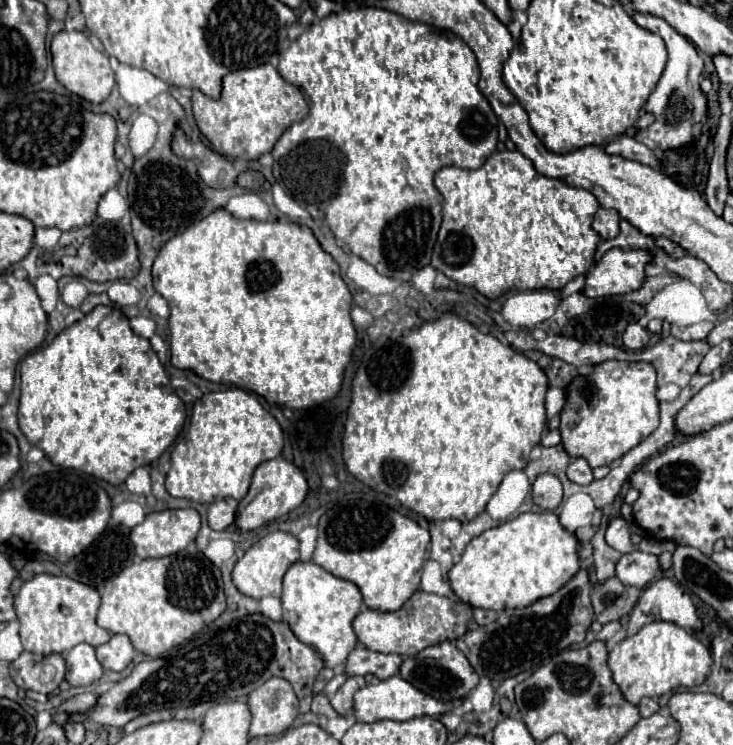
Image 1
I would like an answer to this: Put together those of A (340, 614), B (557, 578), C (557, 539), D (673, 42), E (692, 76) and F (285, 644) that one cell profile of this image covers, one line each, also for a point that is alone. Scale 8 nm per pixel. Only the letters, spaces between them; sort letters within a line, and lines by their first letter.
A
B C
D E
F

